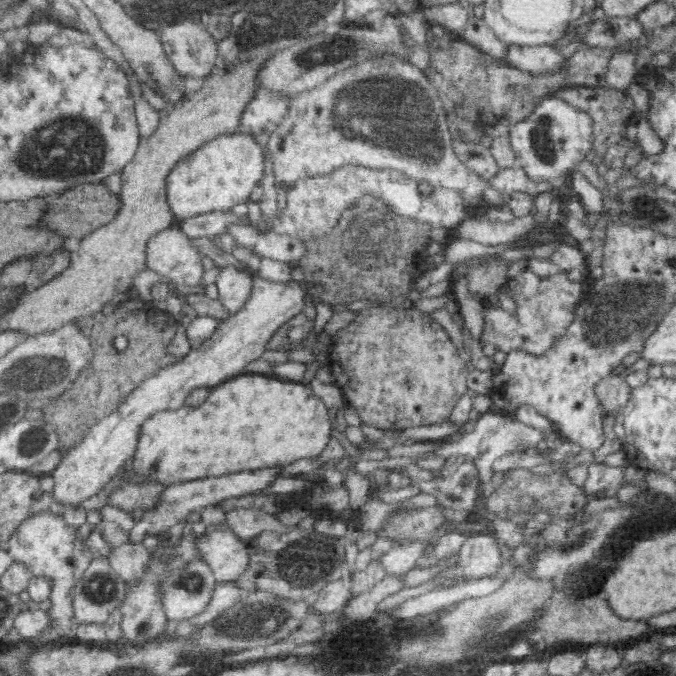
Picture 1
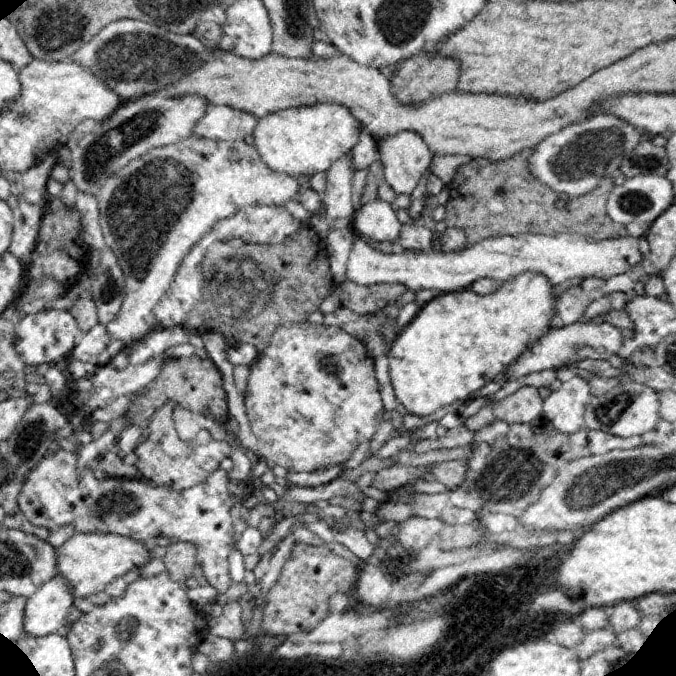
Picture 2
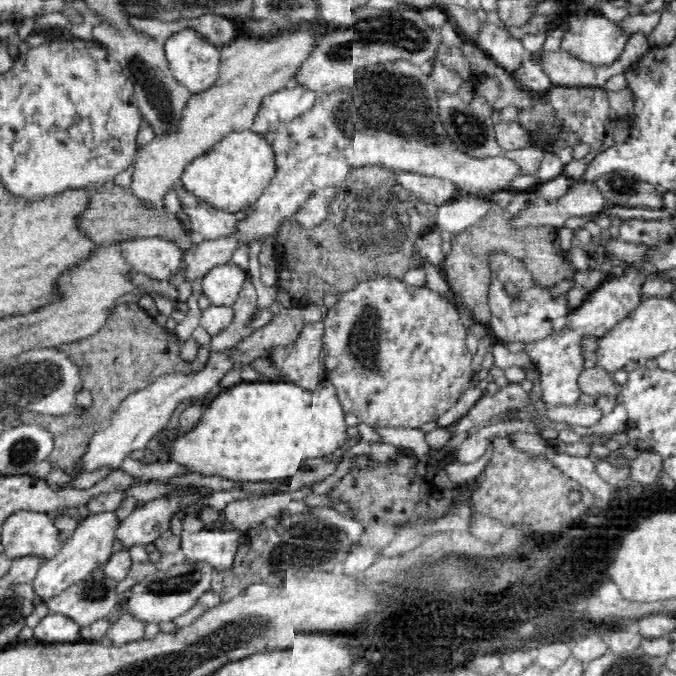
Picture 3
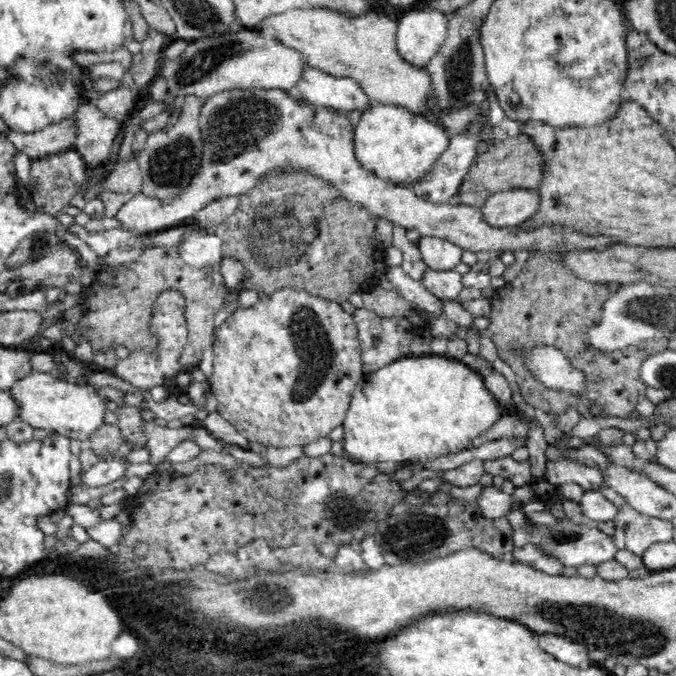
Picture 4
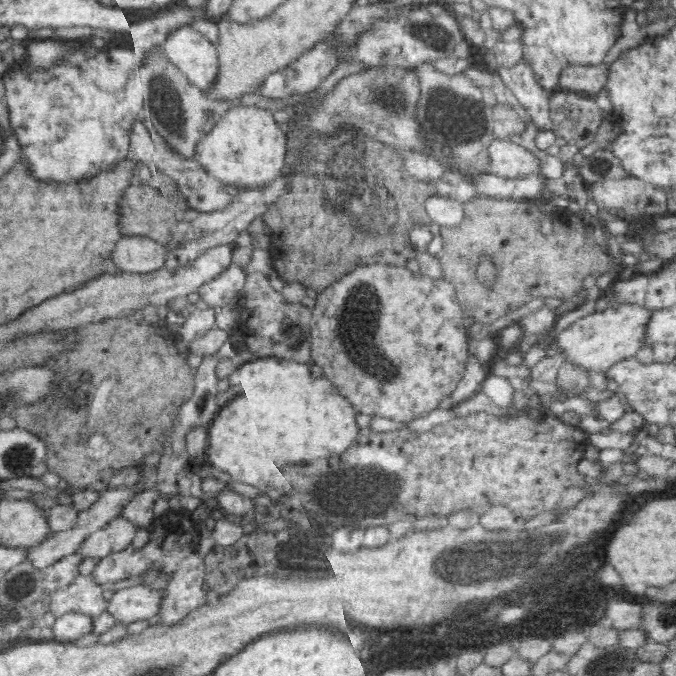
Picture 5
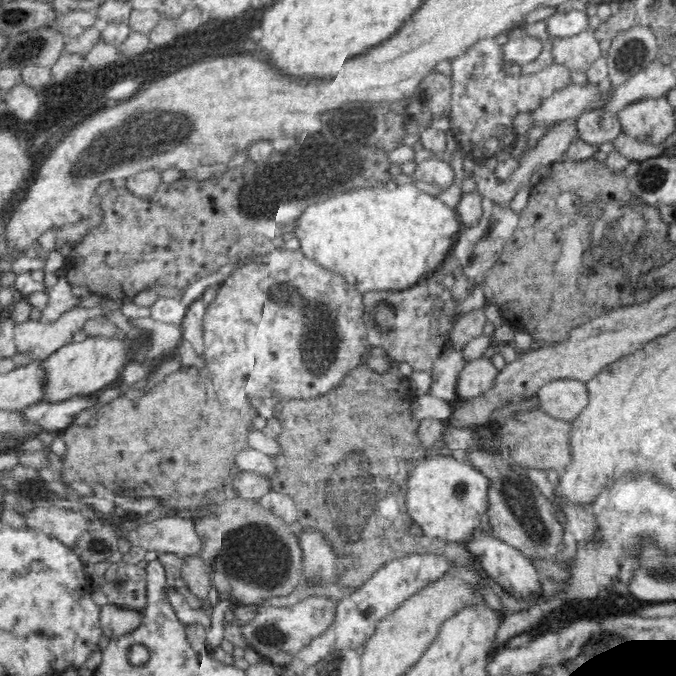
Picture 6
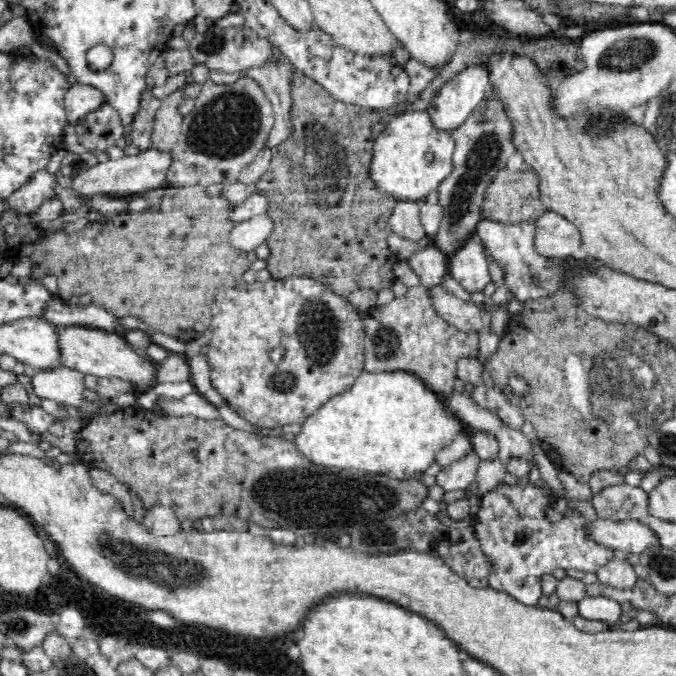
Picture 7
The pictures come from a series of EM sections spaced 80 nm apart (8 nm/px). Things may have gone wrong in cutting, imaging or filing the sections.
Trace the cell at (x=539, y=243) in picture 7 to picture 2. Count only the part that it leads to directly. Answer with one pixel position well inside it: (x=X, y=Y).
(x=405, y=156)

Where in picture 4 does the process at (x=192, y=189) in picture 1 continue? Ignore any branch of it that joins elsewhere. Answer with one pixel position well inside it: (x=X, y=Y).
(x=391, y=145)

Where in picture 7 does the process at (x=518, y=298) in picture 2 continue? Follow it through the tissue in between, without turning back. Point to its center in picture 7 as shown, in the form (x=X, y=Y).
(x=389, y=424)

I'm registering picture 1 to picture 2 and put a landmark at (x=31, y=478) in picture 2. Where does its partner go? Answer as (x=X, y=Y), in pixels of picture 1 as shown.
(x=657, y=232)

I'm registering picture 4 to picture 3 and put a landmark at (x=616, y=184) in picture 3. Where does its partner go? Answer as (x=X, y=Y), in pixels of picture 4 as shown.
(x=36, y=252)

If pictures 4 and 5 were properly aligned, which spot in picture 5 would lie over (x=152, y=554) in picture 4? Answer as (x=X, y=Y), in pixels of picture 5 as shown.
(x=559, y=500)

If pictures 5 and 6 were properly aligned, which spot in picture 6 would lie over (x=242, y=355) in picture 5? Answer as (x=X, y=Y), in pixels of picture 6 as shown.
(x=428, y=289)

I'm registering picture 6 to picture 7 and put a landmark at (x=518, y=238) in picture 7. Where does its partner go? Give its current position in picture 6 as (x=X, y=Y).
(x=533, y=404)

